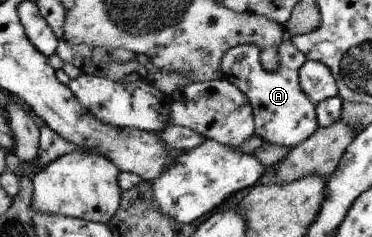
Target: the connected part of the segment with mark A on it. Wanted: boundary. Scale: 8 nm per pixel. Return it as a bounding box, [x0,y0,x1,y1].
[222,36,320,149]

